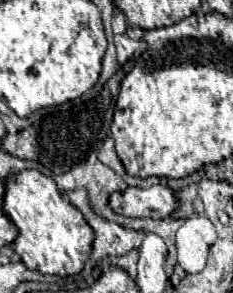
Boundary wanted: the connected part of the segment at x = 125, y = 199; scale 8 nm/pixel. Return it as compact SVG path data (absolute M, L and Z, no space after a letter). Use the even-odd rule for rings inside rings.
M169 186L125 188L109 196L109 206L115 214L131 218L167 218L177 208L177 198Z

